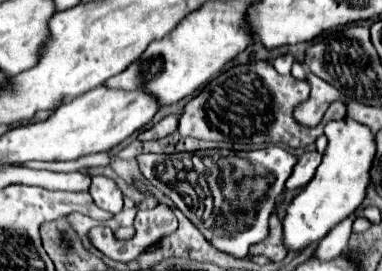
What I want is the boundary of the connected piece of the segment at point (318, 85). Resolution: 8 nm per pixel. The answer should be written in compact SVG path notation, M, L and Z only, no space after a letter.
M308 72L306 80L308 80L310 86L312 86L310 98L294 110L294 118L296 118L300 124L316 126L316 124L322 120L324 112L328 110L328 106L330 106L334 100L344 102L344 104L348 102L346 96L342 96L334 86L330 86L330 84L324 82L322 78L318 78L318 76L314 76L314 74Z

